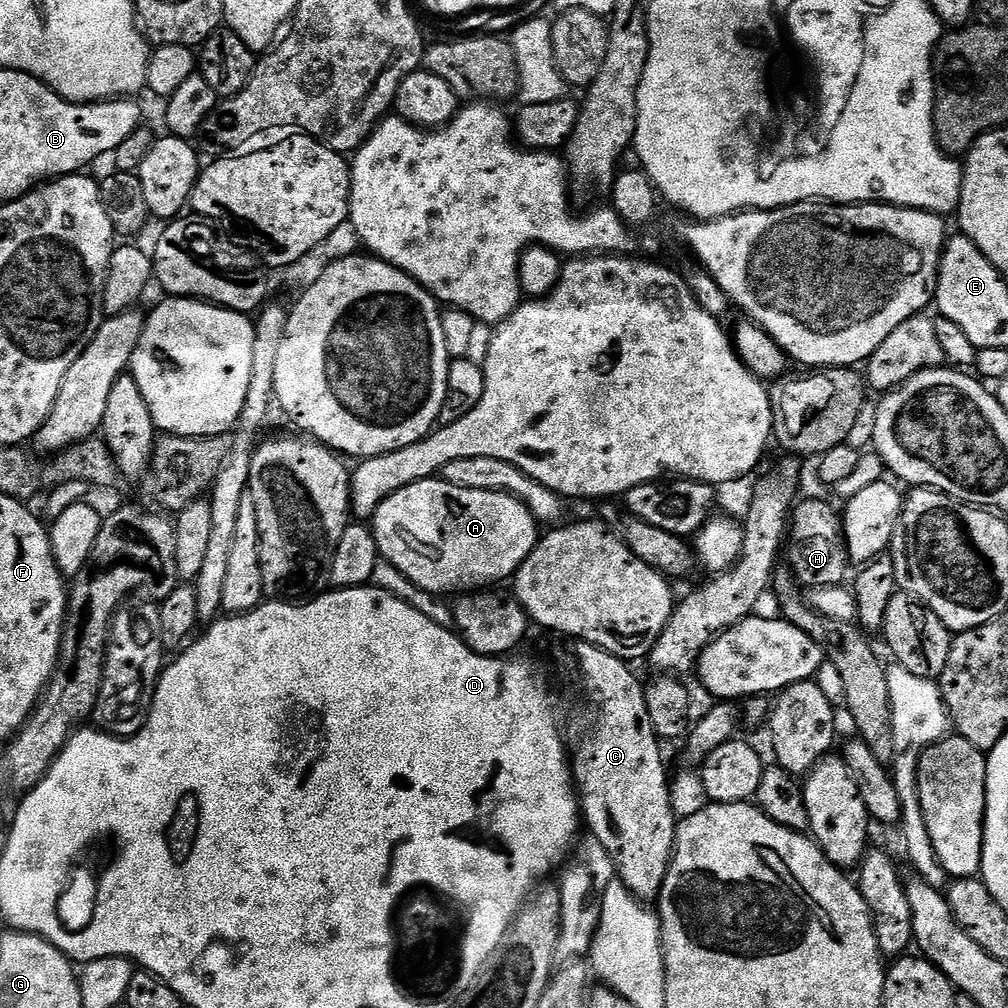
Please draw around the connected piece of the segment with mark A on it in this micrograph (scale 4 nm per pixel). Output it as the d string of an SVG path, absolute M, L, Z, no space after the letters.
M433 478L431 480L419 480L410 486L406 486L402 490L398 490L394 494L390 494L390 498L386 498L378 506L376 515L371 517L370 527L372 533L376 536L376 544L380 548L380 555L387 563L392 564L398 570L402 570L402 574L406 574L406 578L410 578L420 588L424 588L433 594L445 594L444 592L456 592L455 594L468 594L473 590L484 590L489 586L496 586L499 580L515 577L517 570L522 566L522 562L526 562L526 558L534 550L538 539L538 521L532 512L520 499L516 496L510 496L506 492L491 492L490 490L482 490L481 488L463 488L462 486L454 486L450 482L446 482L442 478Z

